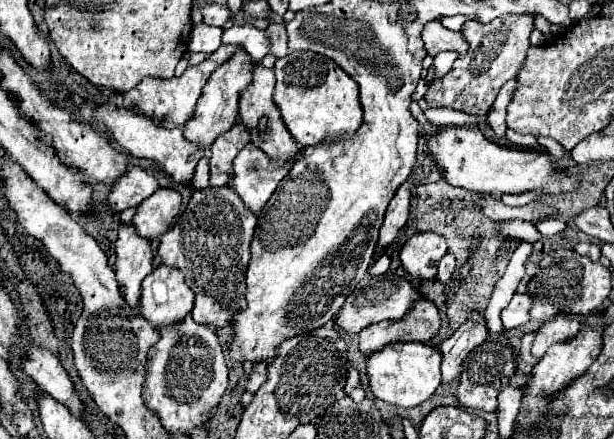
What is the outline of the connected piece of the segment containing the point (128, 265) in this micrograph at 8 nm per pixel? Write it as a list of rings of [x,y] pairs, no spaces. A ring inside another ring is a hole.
[[[131,224],[119,226],[119,240],[115,242],[115,278],[119,282],[119,288],[123,292],[123,298],[127,304],[135,310],[135,314],[141,316],[139,310],[139,298],[141,298],[141,282],[147,274],[153,272],[153,254],[151,254],[151,242],[143,240]]]

